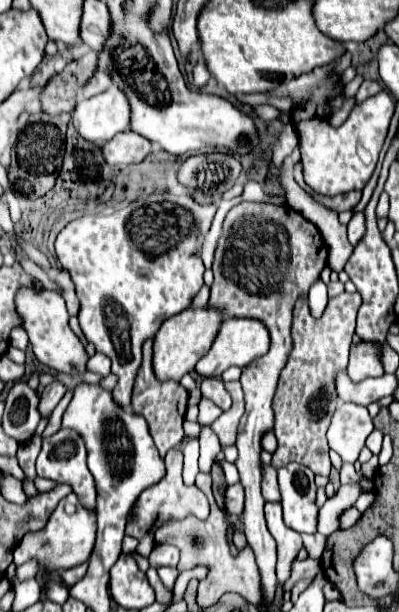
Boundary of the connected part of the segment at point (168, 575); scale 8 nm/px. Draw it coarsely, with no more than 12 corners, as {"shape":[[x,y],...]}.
{"shape":[[171,567],[159,569],[163,585],[173,591],[179,571]]}

